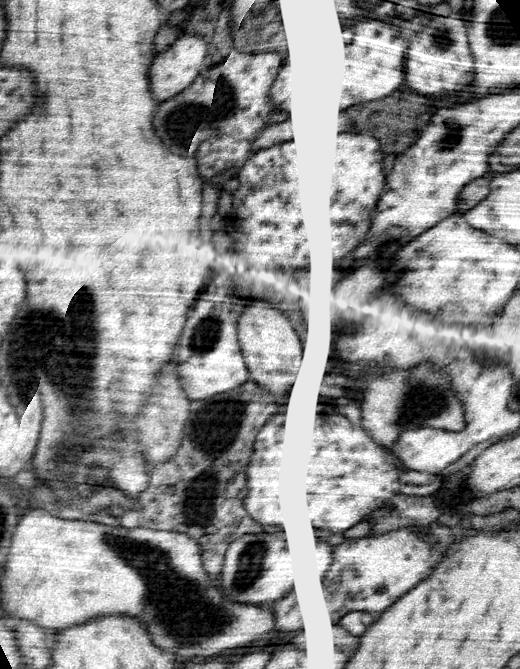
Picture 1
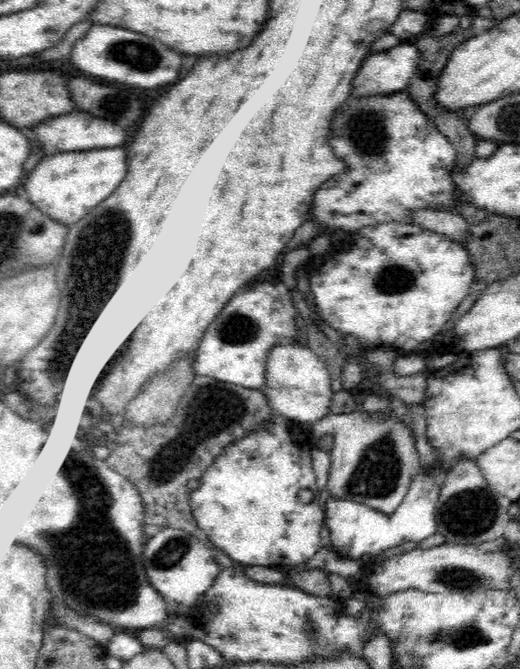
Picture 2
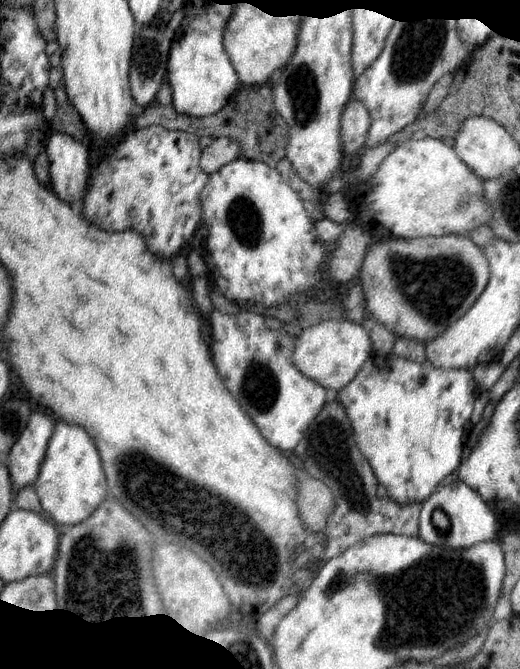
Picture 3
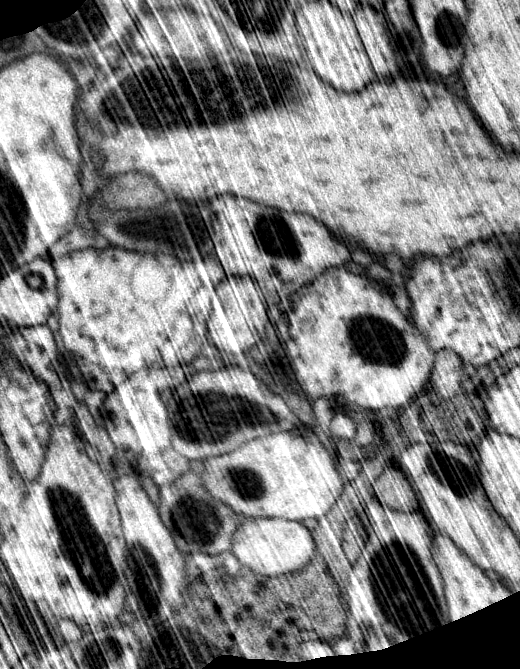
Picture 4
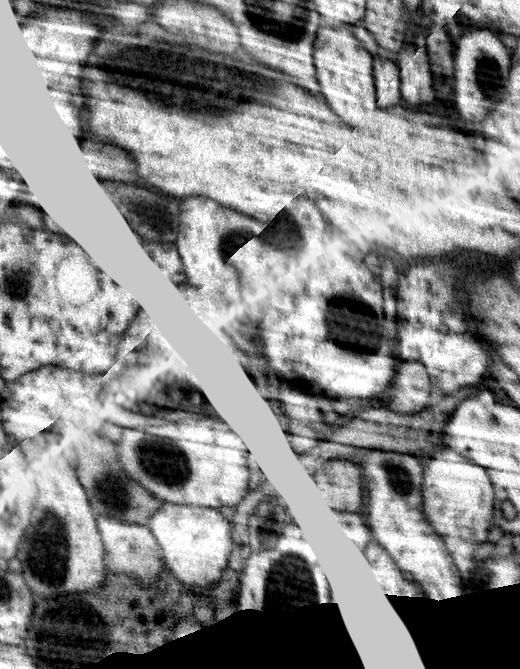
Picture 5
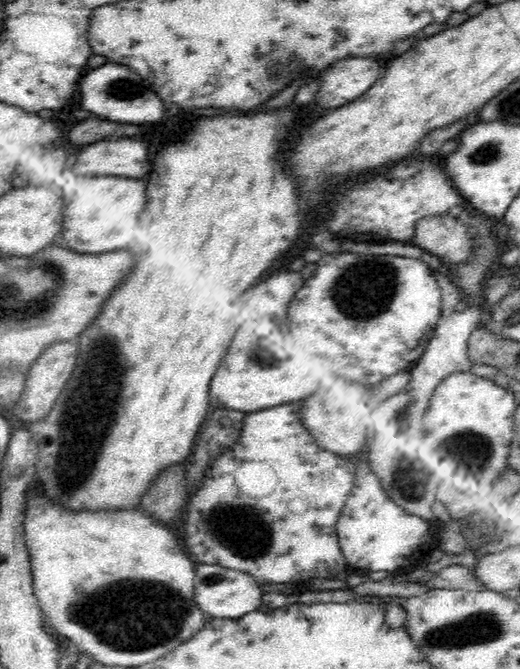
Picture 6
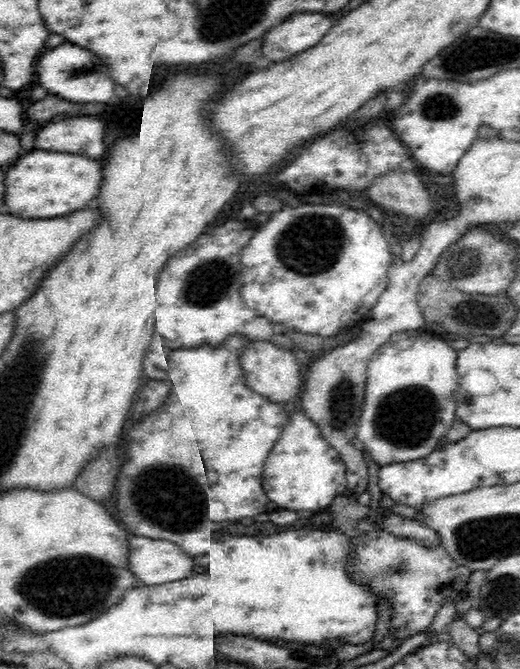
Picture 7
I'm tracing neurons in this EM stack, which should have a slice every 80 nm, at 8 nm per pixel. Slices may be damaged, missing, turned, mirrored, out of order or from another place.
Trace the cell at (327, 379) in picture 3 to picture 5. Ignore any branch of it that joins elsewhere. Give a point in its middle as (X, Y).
(209, 304)

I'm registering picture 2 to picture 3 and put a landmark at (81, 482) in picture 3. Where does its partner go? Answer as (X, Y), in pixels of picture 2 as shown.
(80, 193)

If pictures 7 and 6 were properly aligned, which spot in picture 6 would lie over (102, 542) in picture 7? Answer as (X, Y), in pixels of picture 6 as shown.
(173, 573)

